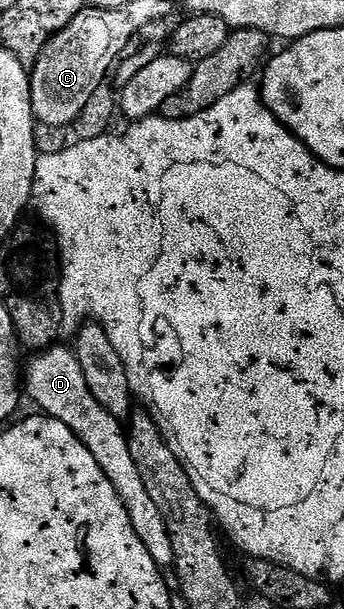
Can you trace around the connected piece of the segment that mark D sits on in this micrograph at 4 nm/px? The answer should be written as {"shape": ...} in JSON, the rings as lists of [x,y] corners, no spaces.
{"shape":[[[52,346],[36,351],[32,355],[35,357],[28,364],[26,361],[26,395],[27,392],[31,395],[31,400],[39,407],[36,409],[40,413],[52,416],[57,422],[65,422],[65,426],[69,426],[69,430],[73,430],[73,434],[77,434],[77,438],[81,438],[81,442],[85,442],[89,454],[93,454],[93,458],[97,458],[97,466],[101,466],[101,470],[105,470],[105,478],[109,478],[109,482],[113,482],[113,490],[117,490],[117,494],[137,530],[137,538],[141,538],[141,542],[145,542],[145,550],[149,550],[149,558],[153,558],[153,562],[161,570],[170,569],[175,563],[175,551],[173,550],[173,542],[169,538],[167,519],[163,517],[163,511],[153,498],[147,480],[141,478],[141,470],[137,466],[137,462],[133,462],[133,454],[129,450],[128,433],[121,421],[111,414],[105,406],[101,406],[101,402],[97,402],[97,398],[93,396],[93,390],[89,390],[89,382],[85,382],[85,373],[81,370],[81,362],[75,357],[74,351],[70,347],[63,347]]]}

